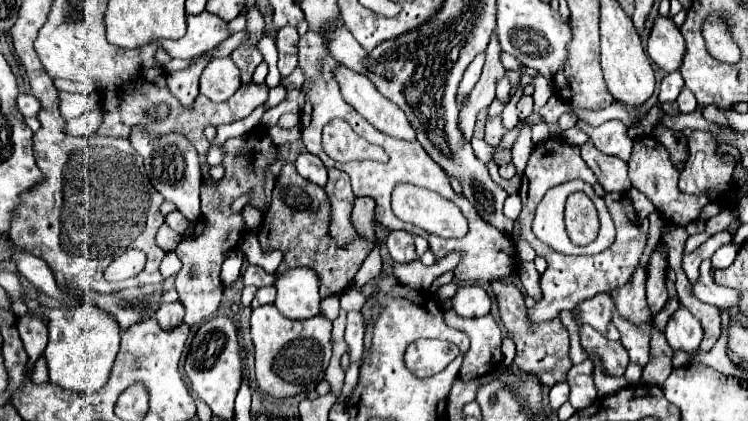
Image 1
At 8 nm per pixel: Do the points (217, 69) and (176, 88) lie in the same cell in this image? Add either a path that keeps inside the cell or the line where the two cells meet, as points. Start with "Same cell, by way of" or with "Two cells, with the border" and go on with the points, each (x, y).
Two cells, with the border (199, 94), (200, 76), (202, 75), (204, 68), (206, 68), (206, 66), (211, 62), (212, 56)

